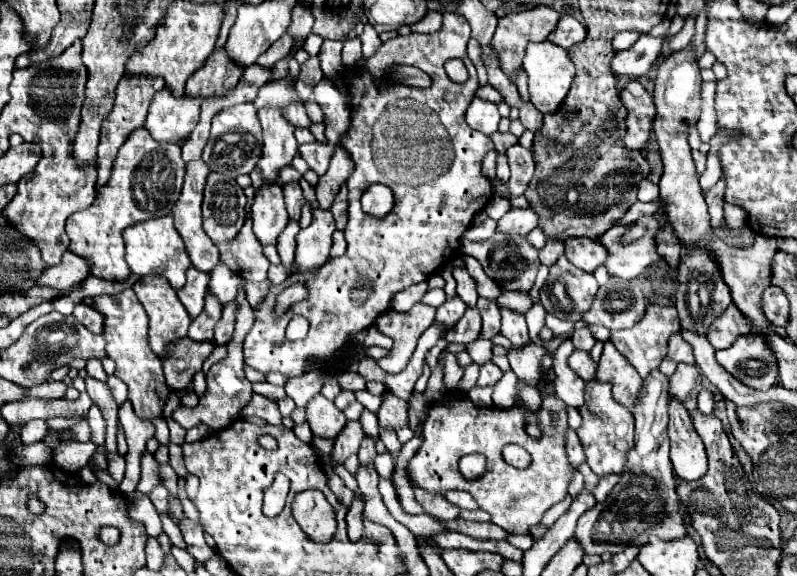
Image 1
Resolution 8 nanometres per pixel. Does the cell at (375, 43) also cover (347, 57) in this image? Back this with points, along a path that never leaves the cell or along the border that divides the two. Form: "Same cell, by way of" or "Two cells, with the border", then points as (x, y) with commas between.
Two cells, with the border (362, 26), (363, 32), (361, 33), (361, 41), (363, 57)

